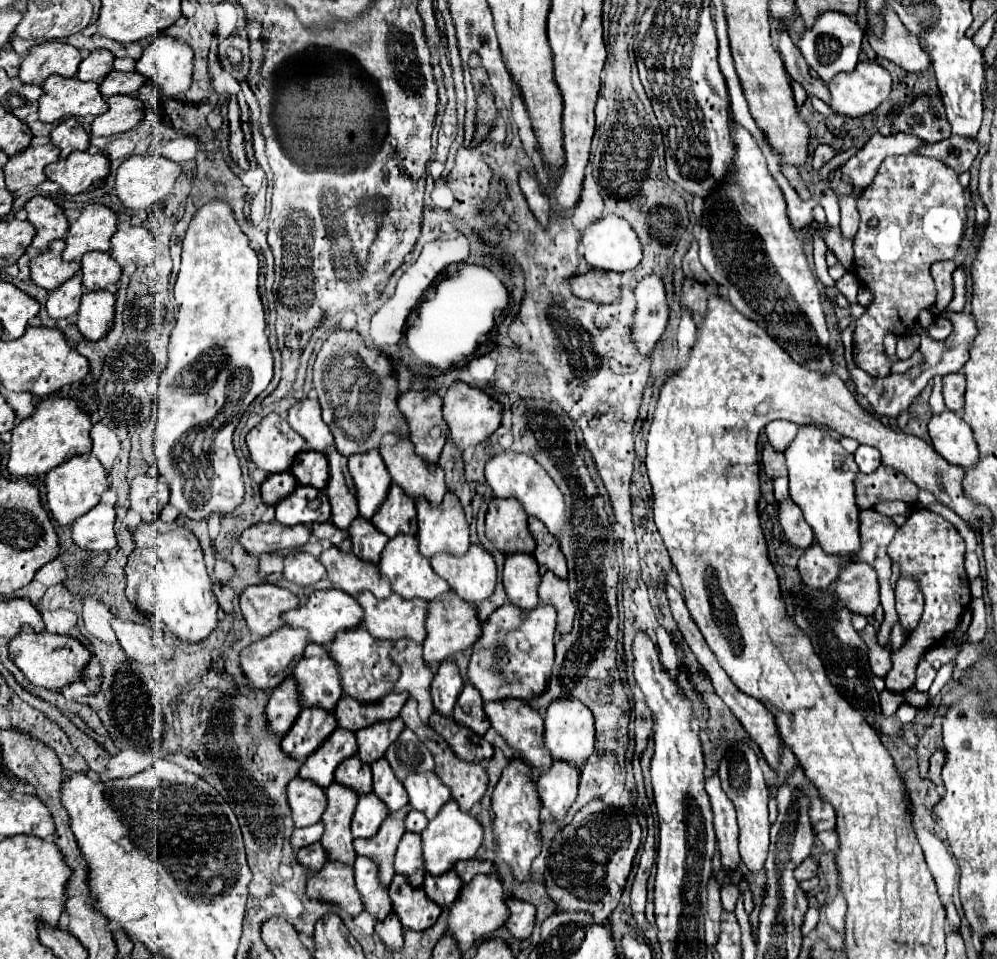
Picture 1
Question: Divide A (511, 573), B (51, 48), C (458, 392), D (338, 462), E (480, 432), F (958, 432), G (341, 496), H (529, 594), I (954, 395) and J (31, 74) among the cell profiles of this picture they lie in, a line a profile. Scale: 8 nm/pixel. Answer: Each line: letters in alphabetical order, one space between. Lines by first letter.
A H
B J
C E
D G
F
I

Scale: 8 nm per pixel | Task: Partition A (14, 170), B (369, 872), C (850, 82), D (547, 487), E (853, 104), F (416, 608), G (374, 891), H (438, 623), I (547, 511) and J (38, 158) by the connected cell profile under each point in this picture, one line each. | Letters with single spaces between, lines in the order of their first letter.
A J
B G
C E
D I
F
H

